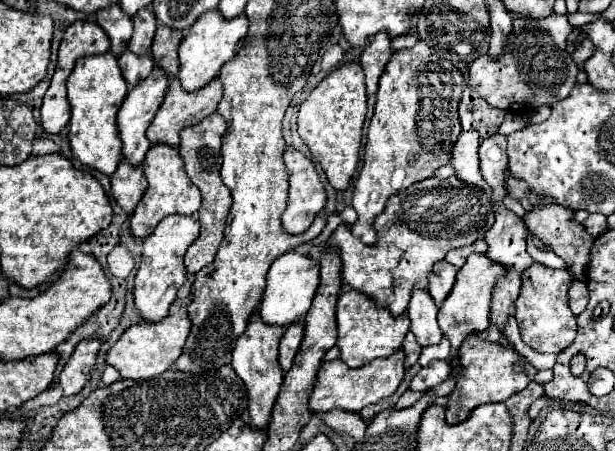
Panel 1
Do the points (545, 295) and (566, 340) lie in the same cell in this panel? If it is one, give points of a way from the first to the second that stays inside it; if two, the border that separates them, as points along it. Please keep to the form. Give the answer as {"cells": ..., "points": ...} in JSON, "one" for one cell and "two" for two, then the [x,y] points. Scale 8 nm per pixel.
{"cells":"one","points":[[561,338]]}

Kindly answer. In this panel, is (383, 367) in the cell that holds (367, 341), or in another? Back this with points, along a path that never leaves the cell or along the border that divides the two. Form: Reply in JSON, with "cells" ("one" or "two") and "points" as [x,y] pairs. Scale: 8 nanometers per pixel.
{"cells":"two","points":[[340,359],[351,368],[357,369],[362,368],[365,364],[369,364],[369,362],[377,358],[393,356],[397,350],[402,349]]}

